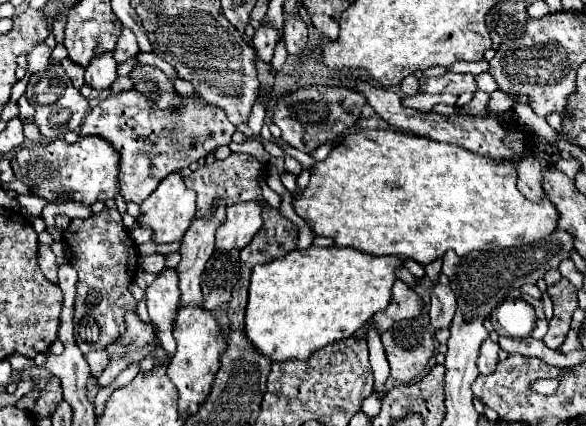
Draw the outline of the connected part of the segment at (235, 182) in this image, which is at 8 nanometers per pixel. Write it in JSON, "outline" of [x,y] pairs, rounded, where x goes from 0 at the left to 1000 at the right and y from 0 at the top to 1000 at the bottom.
{"outline":[[[394,359],[387,373],[367,378],[363,387],[343,387],[316,420],[319,439],[333,444],[333,453],[336,453],[333,509],[353,509],[360,495],[360,472],[367,462],[381,462],[387,481],[401,481],[401,477],[425,472],[425,467],[445,467],[445,444],[442,444],[439,415],[449,406],[456,406],[456,387],[442,383],[428,364],[415,364],[415,359]]]}

